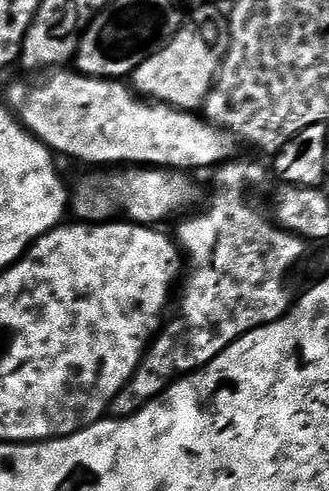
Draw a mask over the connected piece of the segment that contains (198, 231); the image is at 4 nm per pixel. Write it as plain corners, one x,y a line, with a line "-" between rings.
233,159
215,170
216,178
212,181
212,198
209,199
208,206
201,213
188,215
193,217
185,216
185,221
174,232
174,240
186,258
186,272
178,289
180,317
174,318
172,322
169,320
161,328
158,336
148,346
143,362
132,380
126,387
122,387
122,391
118,391
118,395
114,395
110,406
113,418
134,415
148,401
171,387
177,377
201,369
242,335
282,319
294,304
294,292
284,284
287,283
292,268
303,259
306,241
299,234
277,225
269,214
267,217
260,210
260,205
256,202
256,189
267,183
268,173
256,161
240,160

